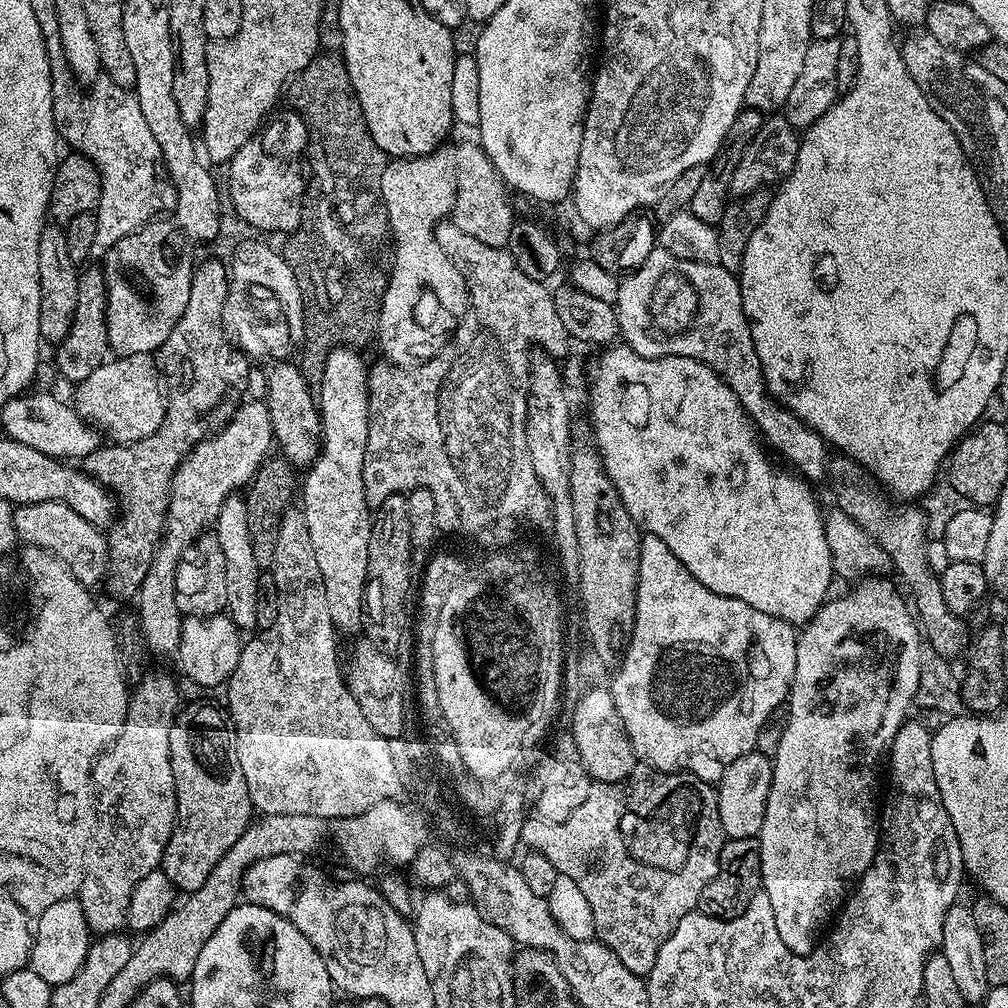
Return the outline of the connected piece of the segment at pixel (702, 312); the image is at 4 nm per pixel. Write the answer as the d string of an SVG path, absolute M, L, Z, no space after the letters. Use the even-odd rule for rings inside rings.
M658 246L652 251L650 258L642 262L642 266L632 269L619 283L620 289L614 307L620 323L620 335L627 347L633 348L639 356L647 360L657 360L663 356L685 356L710 366L736 395L742 410L752 420L752 427L756 429L759 439L769 449L772 447L782 459L789 460L803 479L809 482L825 479L830 459L829 445L813 428L807 428L792 412L781 406L764 386L762 366L758 362L754 338L750 334L750 326L742 306L737 273L727 272L719 262L699 264L683 260L667 252L663 246Z

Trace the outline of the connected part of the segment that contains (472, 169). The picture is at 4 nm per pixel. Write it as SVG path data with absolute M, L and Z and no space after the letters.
M475 139L468 140L465 144L457 143L455 149L458 162L458 190L452 207L451 223L456 224L458 230L478 238L478 242L484 242L486 246L503 248L507 245L514 223L512 204L508 201L509 189L492 164L491 158L484 153Z

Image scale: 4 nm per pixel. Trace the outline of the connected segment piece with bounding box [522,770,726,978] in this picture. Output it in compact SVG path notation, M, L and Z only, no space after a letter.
M633 771L630 776L616 783L593 783L586 802L582 802L582 806L578 806L578 810L574 810L574 814L570 814L570 818L566 818L566 822L561 824L545 824L543 822L533 824L533 822L528 822L524 825L522 840L525 845L528 843L529 849L540 852L541 855L548 858L556 867L559 875L573 880L578 886L578 890L582 890L582 894L586 894L586 902L590 902L590 910L594 914L595 935L598 940L621 960L628 971L646 978L658 958L658 950L662 950L666 938L672 936L674 926L678 926L678 922L682 922L682 918L686 918L686 914L699 905L700 895L706 882L710 882L710 878L714 878L714 874L718 874L720 851L726 837L722 830L722 818L718 818L716 788L709 781L691 776L689 772L643 771Z

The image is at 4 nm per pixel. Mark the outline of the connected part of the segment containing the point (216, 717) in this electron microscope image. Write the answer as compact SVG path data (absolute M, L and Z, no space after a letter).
M192 704L187 708L188 705L176 713L176 720L170 726L170 766L174 770L176 821L174 822L174 830L170 834L170 842L166 842L164 847L164 859L162 861L162 871L166 874L166 878L170 878L172 885L184 894L198 890L202 886L202 882L206 882L206 878L210 878L210 870L214 870L214 866L218 866L222 854L226 854L226 850L230 850L230 846L234 846L234 842L238 842L238 838L242 838L242 834L254 819L250 790L246 786L246 778L242 774L242 762L238 762L236 730L232 727L232 721L227 711L223 707L215 708L212 704Z

